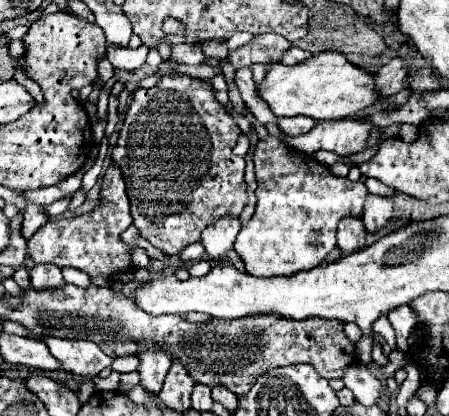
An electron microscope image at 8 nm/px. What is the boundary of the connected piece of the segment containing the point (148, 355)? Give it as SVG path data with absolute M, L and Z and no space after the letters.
M150 348L150 350L142 350L138 358L140 358L140 366L138 366L140 386L152 394L158 394L162 388L164 376L170 368L170 362L172 362L168 358L168 352L160 348Z

